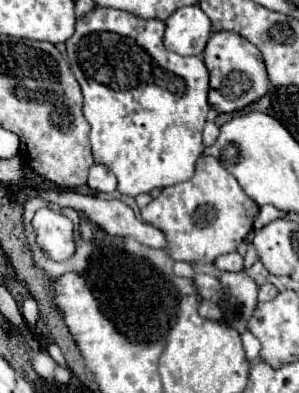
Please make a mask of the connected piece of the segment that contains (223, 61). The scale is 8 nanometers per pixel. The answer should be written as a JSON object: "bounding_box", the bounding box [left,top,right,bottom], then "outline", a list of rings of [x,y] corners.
{"bounding_box":[203,31,269,113],"outline":[[[217,31],[211,35],[205,51],[203,61],[207,65],[211,83],[209,83],[209,105],[217,113],[233,113],[243,109],[245,105],[257,101],[269,91],[269,77],[263,63],[261,51],[237,35],[235,31]]]}

